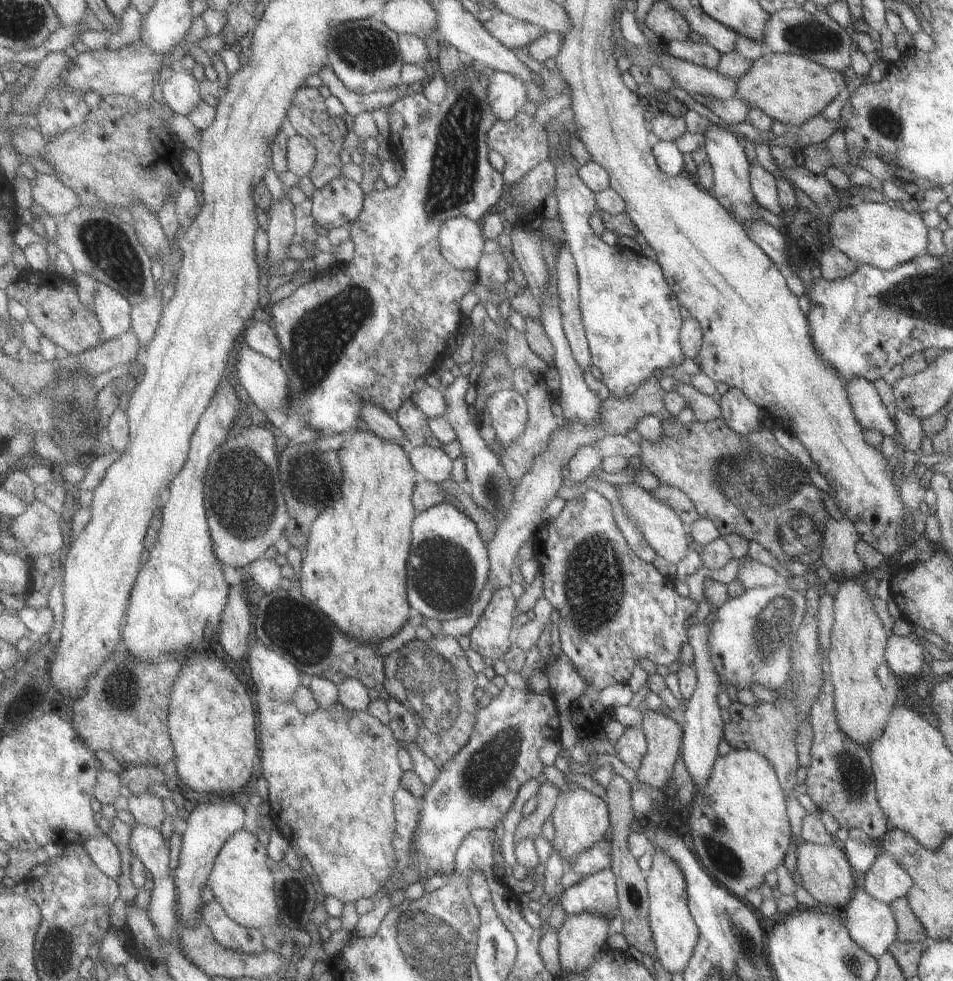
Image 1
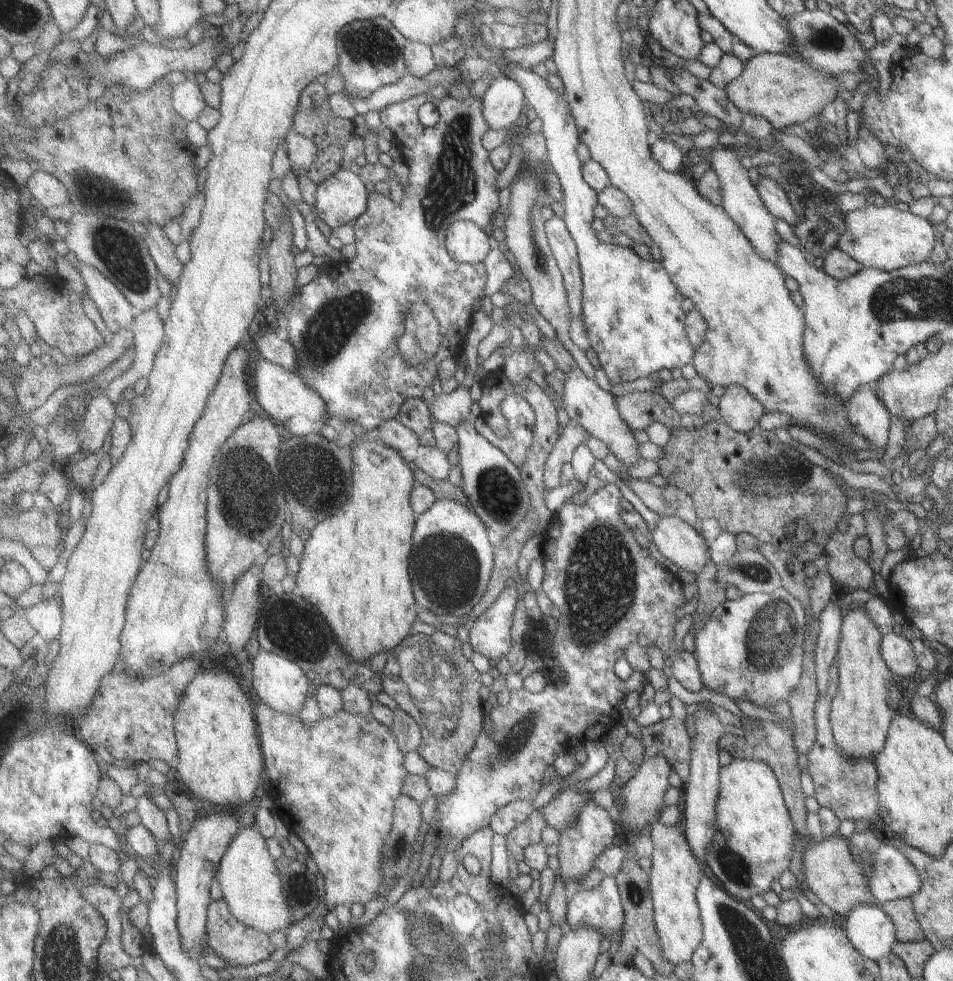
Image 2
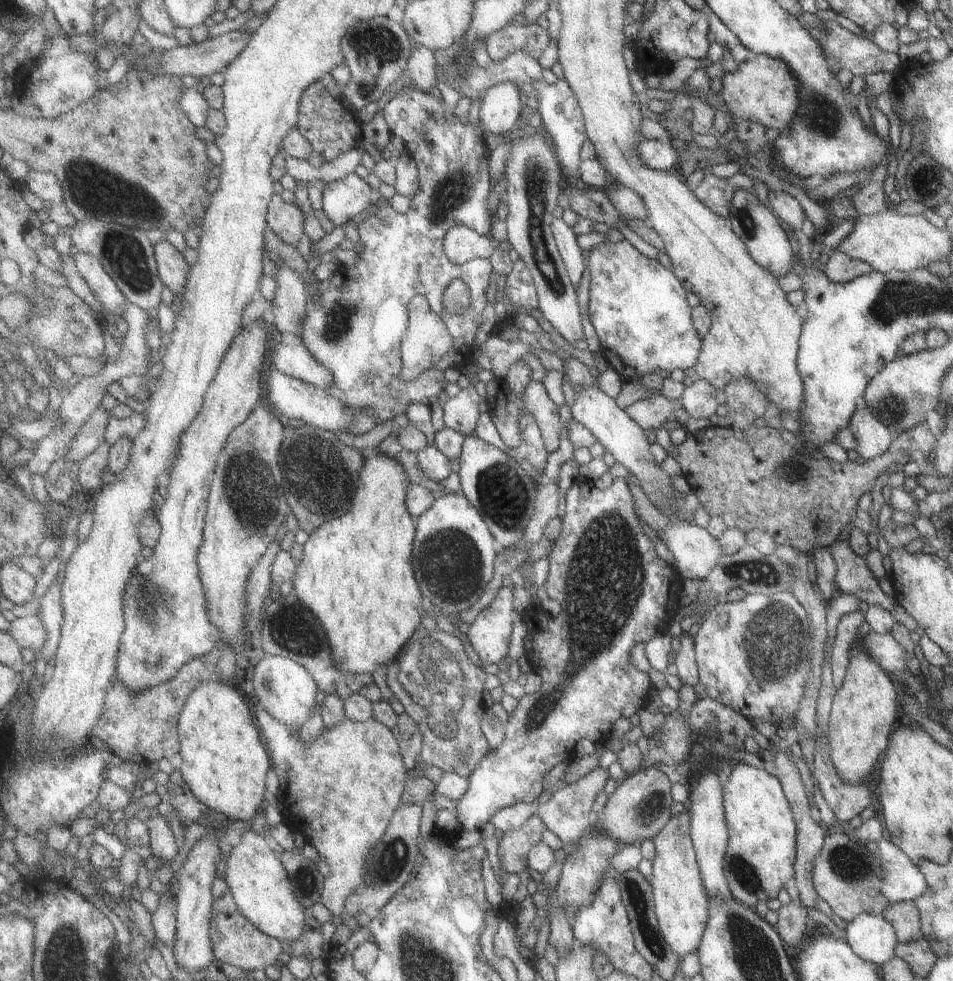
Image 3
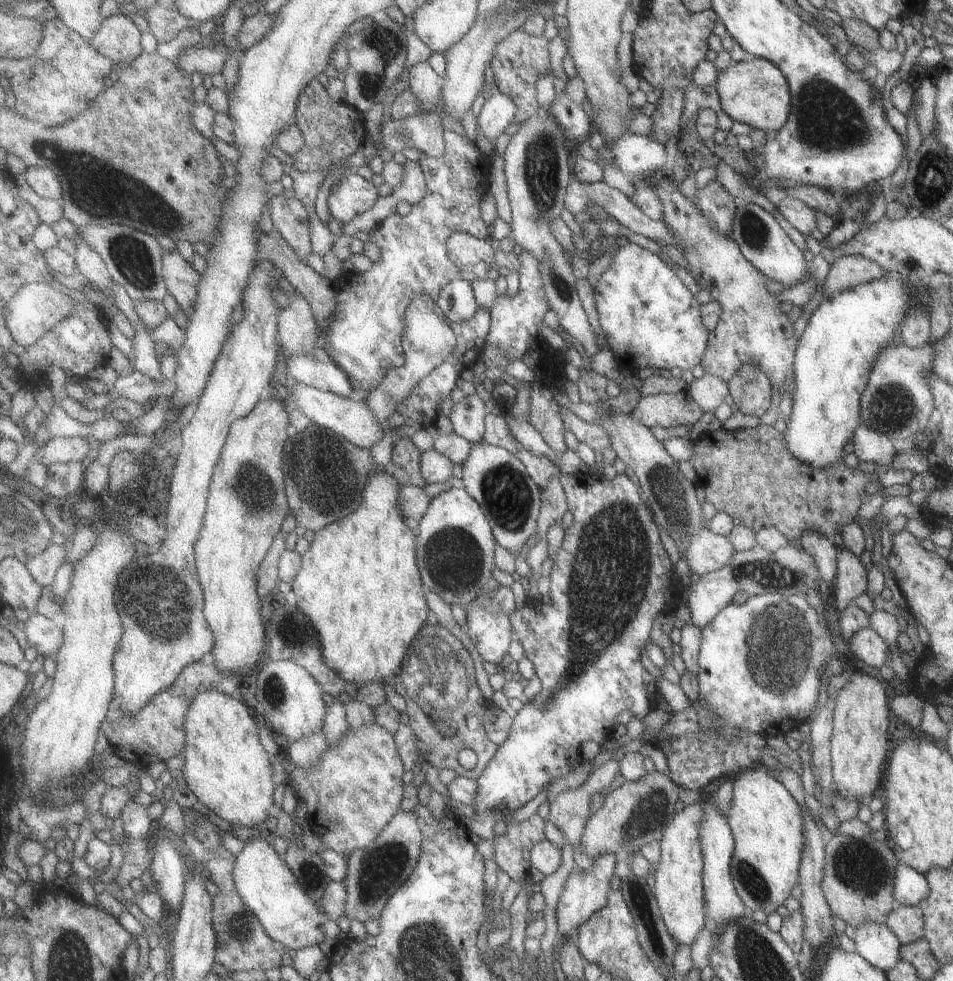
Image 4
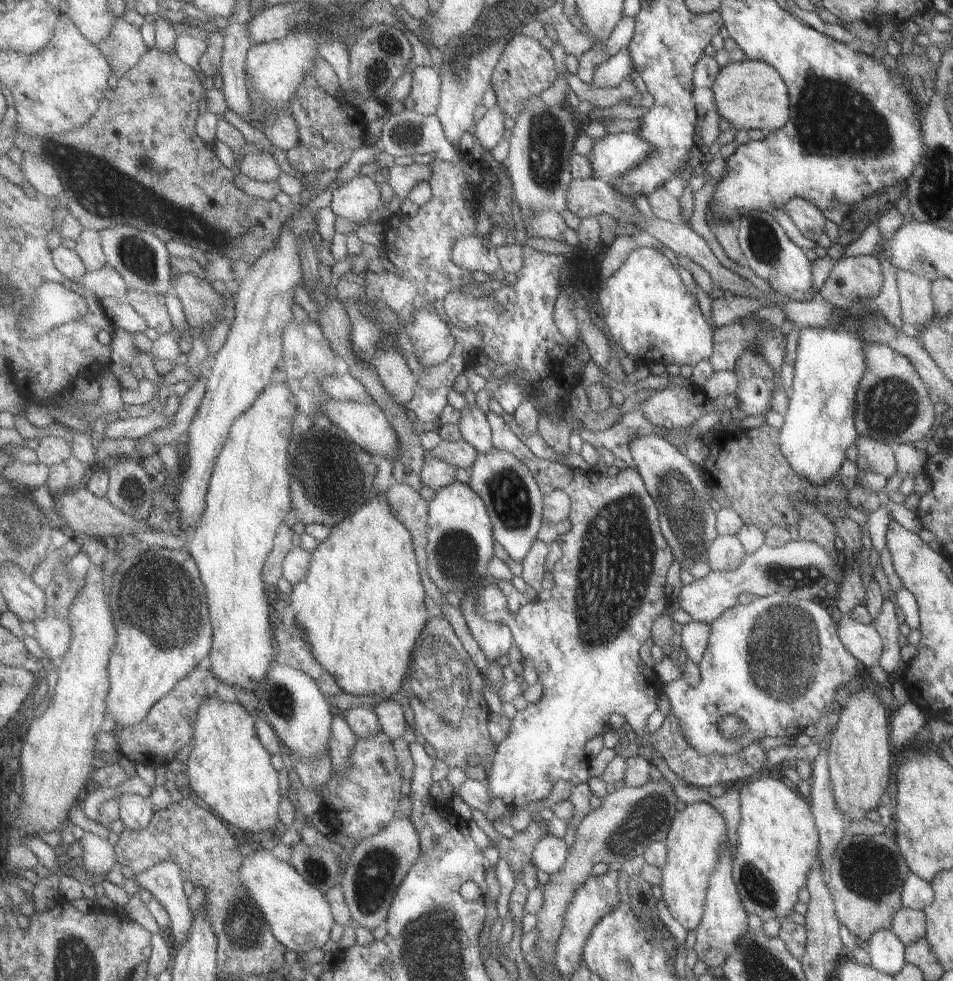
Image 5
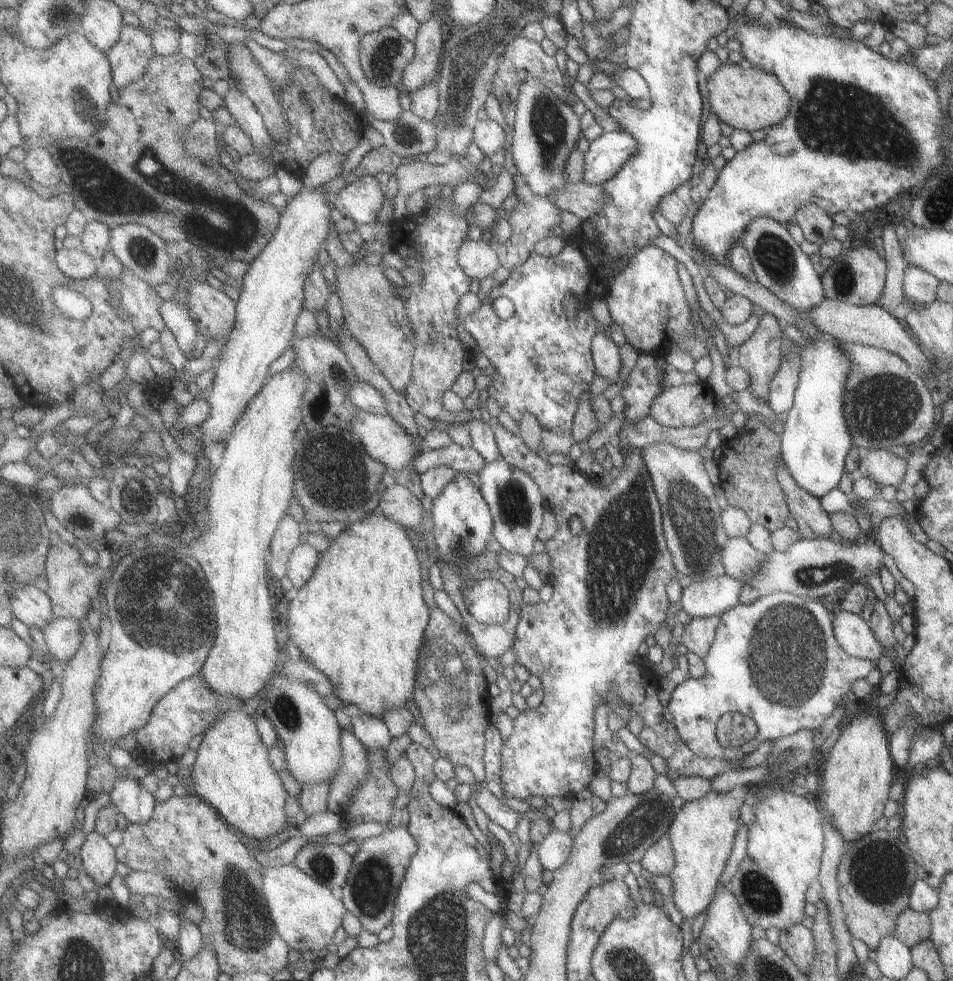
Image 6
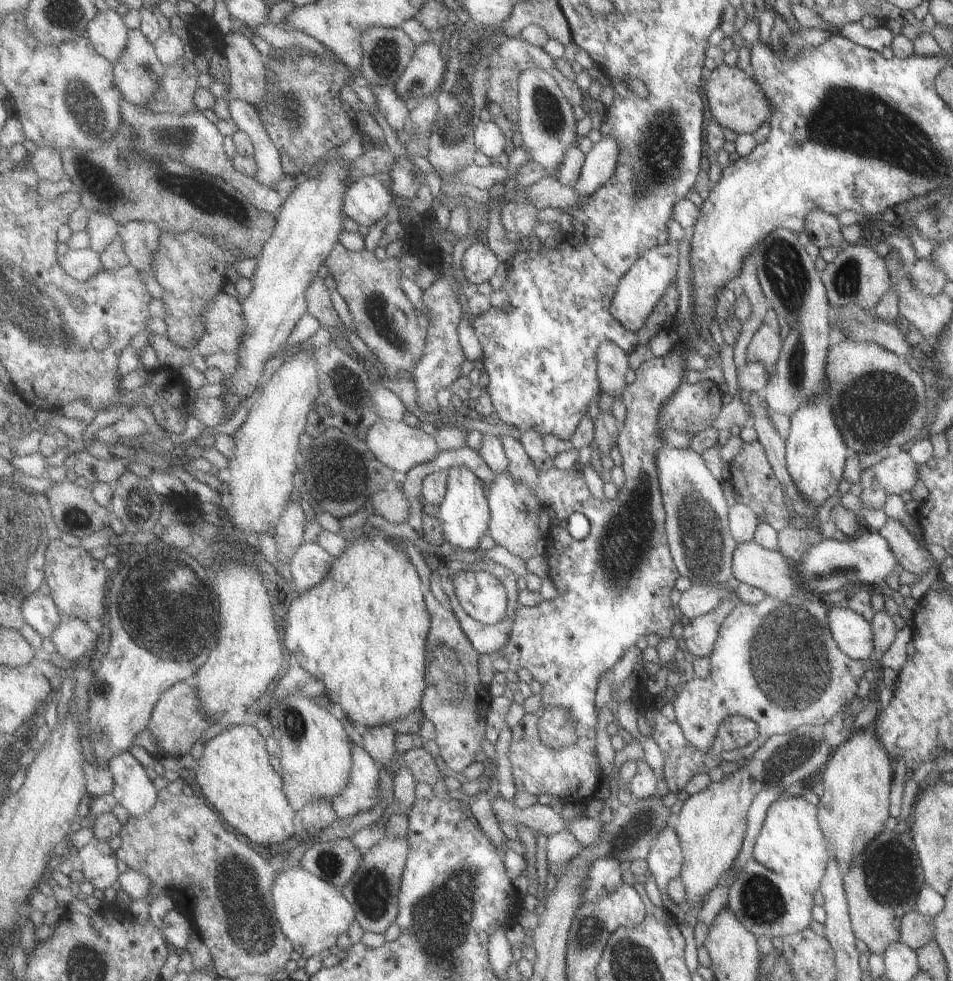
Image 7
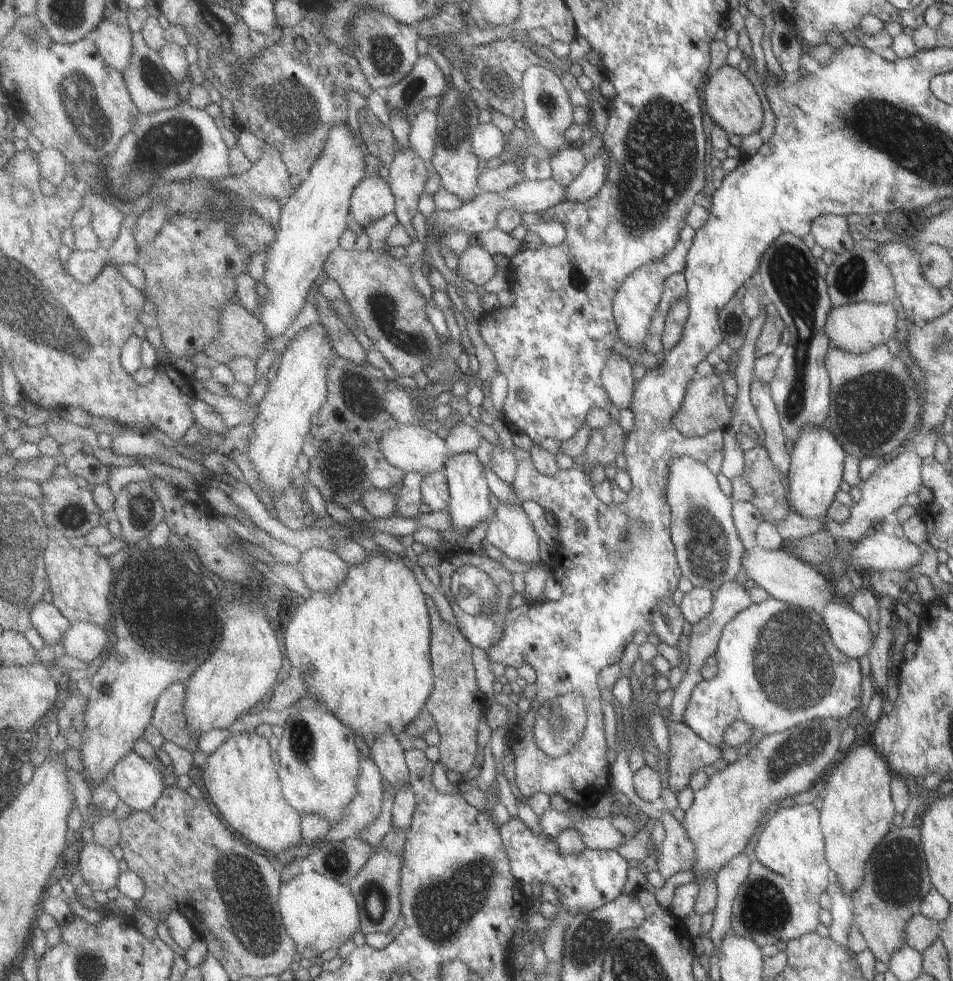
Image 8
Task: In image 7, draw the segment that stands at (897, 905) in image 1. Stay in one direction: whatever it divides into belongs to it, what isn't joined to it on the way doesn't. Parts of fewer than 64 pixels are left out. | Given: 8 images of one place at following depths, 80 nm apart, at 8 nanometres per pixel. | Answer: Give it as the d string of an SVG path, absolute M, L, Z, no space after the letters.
M909 911L900 920L899 942L915 950L933 939L933 919L930 916Z

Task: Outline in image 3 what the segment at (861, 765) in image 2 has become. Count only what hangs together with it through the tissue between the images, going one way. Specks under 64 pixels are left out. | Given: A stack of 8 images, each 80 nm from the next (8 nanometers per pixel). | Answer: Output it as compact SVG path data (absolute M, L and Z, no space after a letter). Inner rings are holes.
M859 609L839 618L839 622L835 627L835 638L830 658L830 670L834 686L841 685L845 668L847 668L847 660L849 660L847 650L853 644L855 636L860 634L863 628L865 628L863 613ZM827 734L814 738L812 776L821 797L839 823L847 823L870 804L869 777L859 784L843 784L829 758Z

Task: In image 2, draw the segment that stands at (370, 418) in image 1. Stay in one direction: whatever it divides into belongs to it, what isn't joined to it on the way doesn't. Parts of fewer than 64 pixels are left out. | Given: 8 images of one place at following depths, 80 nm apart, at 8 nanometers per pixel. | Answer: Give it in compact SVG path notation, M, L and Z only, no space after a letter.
M395 419L386 420L377 429L383 442L397 449L406 461L411 463L415 460L422 442L413 429Z

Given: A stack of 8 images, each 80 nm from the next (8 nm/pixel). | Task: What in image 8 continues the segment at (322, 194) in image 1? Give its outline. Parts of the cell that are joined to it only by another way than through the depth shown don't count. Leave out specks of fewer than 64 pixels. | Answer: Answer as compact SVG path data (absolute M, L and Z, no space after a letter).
M378 174L365 177L350 200L350 216L366 228L396 210L396 197L388 183Z

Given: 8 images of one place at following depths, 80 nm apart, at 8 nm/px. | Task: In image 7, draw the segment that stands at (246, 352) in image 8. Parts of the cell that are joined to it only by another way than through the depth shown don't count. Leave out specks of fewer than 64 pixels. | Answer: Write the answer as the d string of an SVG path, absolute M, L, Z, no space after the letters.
M221 293L202 315L208 332L196 349L203 358L220 352L238 352L248 328L242 303L237 298Z

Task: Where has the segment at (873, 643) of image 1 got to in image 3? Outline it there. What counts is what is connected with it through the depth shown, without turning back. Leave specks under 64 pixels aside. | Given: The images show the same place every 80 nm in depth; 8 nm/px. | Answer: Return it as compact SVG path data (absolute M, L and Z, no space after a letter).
M863 628L855 636L853 644L847 650L847 668L843 674L841 685L836 692L827 714L827 741L829 742L829 758L833 768L843 784L859 784L869 777L873 764L881 757L887 747L891 734L892 722L895 720L897 703L895 688L879 662L871 660L871 654L865 650L865 634Z

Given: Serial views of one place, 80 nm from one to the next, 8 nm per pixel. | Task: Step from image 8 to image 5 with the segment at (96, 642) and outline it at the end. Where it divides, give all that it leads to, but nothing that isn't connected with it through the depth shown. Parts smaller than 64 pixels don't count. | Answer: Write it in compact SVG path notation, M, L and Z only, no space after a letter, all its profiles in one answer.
M47 616L32 623L35 627L33 638L45 650L46 657L60 662L67 648L71 646L71 624L67 619Z

